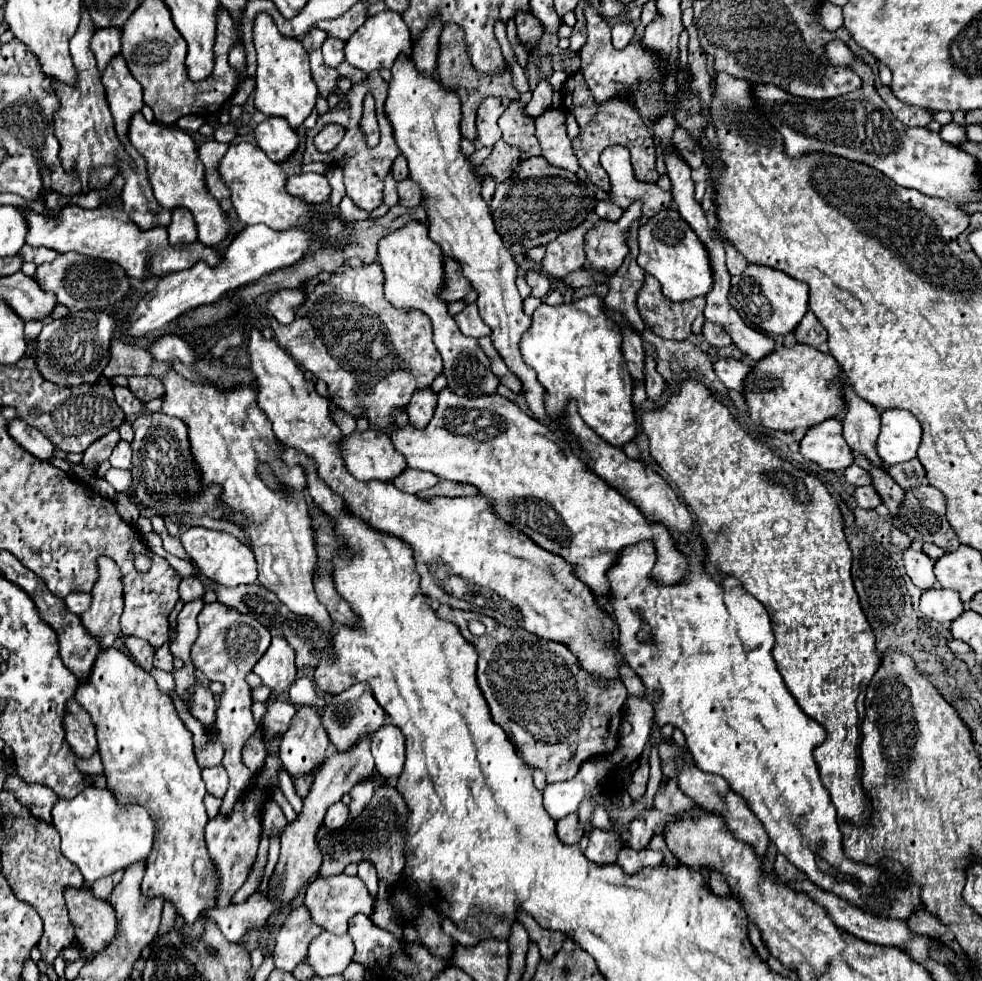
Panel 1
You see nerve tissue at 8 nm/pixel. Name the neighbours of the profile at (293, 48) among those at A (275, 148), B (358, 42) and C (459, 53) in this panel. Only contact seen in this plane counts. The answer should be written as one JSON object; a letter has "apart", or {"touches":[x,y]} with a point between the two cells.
{"A":{"touches":[284,119]},"B":"apart","C":"apart"}

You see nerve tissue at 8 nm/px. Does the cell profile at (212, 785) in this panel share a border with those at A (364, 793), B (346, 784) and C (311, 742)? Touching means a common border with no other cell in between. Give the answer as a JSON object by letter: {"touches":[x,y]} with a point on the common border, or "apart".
{"A":"apart","B":"apart","C":"apart"}

